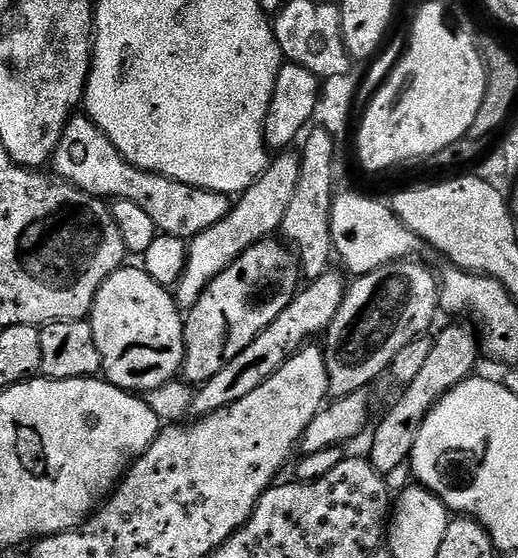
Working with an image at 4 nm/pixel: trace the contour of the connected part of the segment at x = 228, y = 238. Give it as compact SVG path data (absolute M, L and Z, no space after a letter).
M294 152L279 153L256 181L244 193L237 195L228 216L224 216L220 224L212 224L212 228L189 239L186 270L179 276L176 285L176 301L179 307L195 306L204 288L208 288L210 281L220 276L224 268L231 266L248 248L258 242L267 241L281 231L284 212L288 212L288 203L296 193L296 184L300 184L302 167L301 157L297 153L290 153Z

